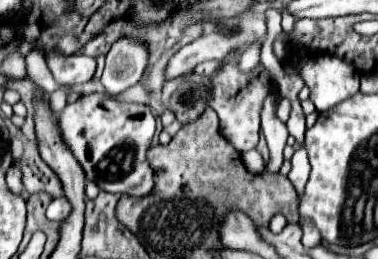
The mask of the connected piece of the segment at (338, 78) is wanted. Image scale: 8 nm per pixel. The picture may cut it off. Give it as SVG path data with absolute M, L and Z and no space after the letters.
M318 54L312 56L302 68L300 74L310 86L310 100L318 112L330 110L346 98L354 96L360 88L360 72L346 60L336 54Z

